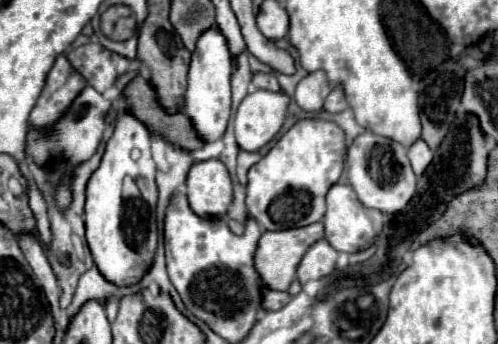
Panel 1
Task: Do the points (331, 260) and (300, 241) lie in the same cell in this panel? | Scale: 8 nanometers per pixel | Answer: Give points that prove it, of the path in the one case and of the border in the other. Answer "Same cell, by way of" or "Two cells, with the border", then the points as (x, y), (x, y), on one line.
Two cells, with the border (295, 278), (297, 268), (305, 252), (315, 242), (325, 239)

